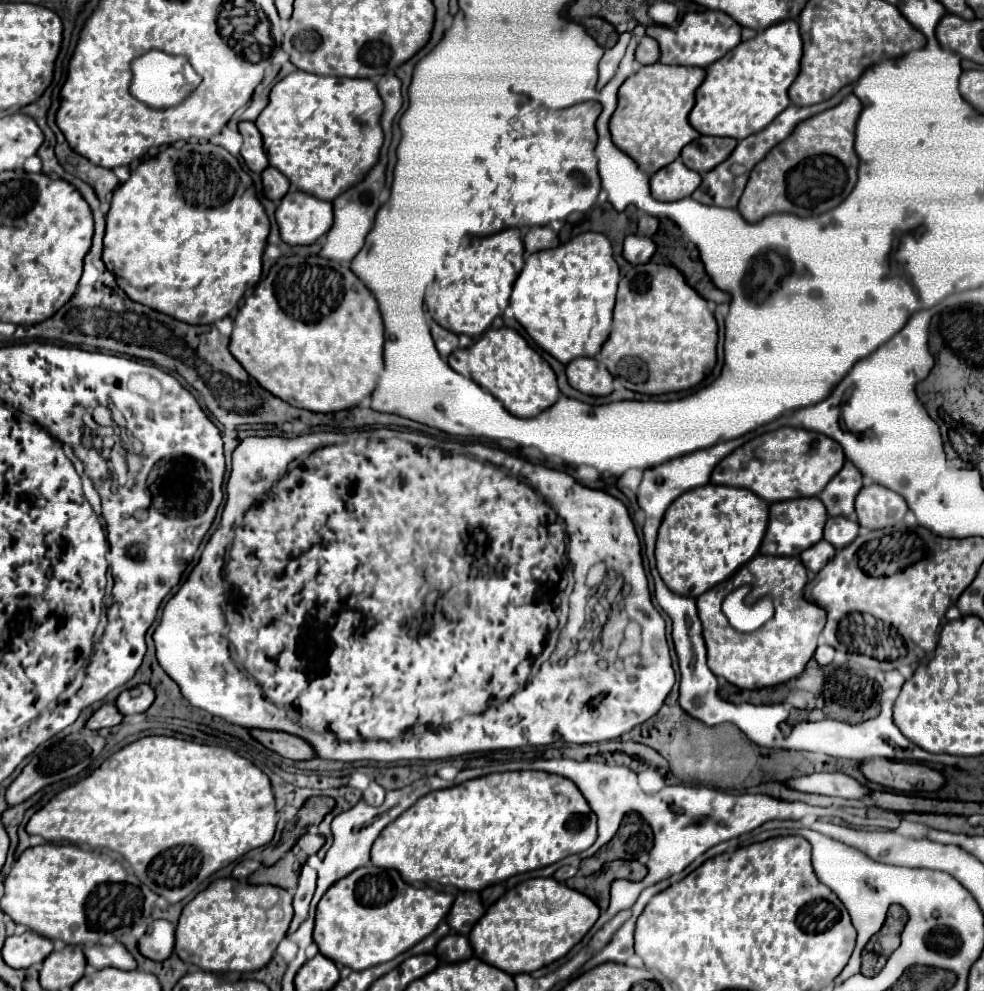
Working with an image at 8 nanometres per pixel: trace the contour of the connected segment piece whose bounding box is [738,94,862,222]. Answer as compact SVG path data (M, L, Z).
M848 94L838 106L802 120L786 140L776 144L750 172L738 204L744 220L758 222L774 212L818 216L836 208L856 184L858 156L854 152L854 126L860 110L860 100Z

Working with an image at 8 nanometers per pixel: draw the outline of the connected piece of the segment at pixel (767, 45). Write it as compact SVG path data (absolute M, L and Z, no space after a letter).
M782 20L760 30L754 38L740 42L726 56L706 68L706 78L696 90L690 124L708 136L742 140L766 128L788 104L788 88L798 76L802 40L796 20Z

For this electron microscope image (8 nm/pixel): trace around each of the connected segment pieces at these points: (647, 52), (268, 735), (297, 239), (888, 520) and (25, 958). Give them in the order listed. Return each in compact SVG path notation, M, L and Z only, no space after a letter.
M644 36L636 46L636 62L642 64L642 66L644 64L654 64L654 62L658 62L658 52L660 52L658 42Z
M250 728L248 732L254 740L258 740L266 748L278 752L284 758L290 758L290 760L314 758L308 742L304 742L298 736L292 736L292 734L286 734L286 732L274 732L274 730L260 730L260 728Z
M290 190L276 210L276 222L286 244L314 244L332 226L332 202Z
M880 484L864 486L856 496L858 524L870 530L898 524L906 510L906 500L898 492Z
M26 932L22 936L8 936L2 956L12 968L30 968L32 964L42 962L52 952L52 940Z

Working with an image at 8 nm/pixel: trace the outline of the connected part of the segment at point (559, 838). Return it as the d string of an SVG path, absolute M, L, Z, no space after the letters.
M500 772L458 786L428 792L418 798L398 820L390 822L372 846L372 864L394 868L408 884L438 882L460 890L484 890L486 886L504 882L514 874L554 864L570 854L580 854L596 840L596 814L590 810L578 786L558 774L548 772Z

